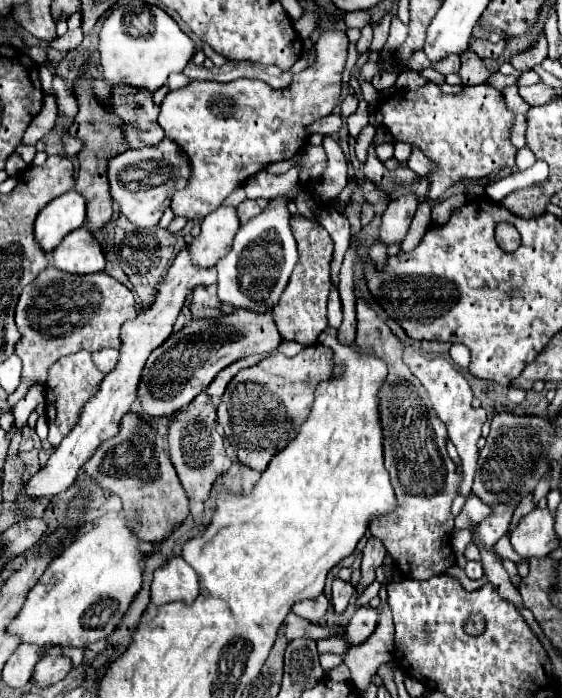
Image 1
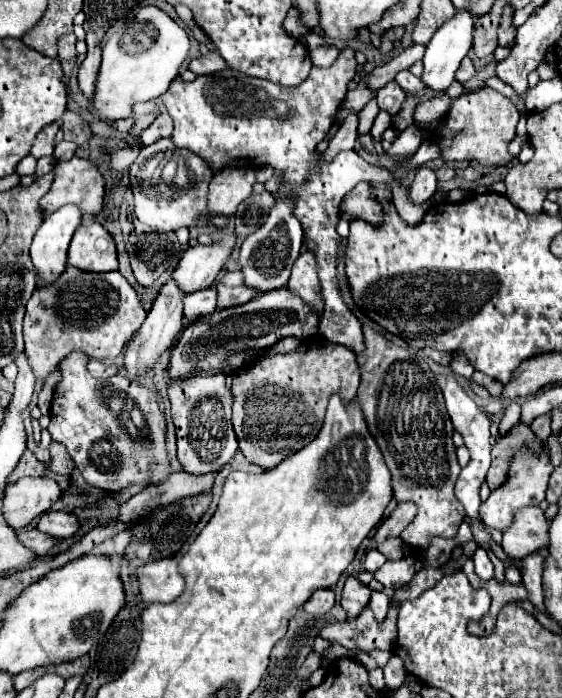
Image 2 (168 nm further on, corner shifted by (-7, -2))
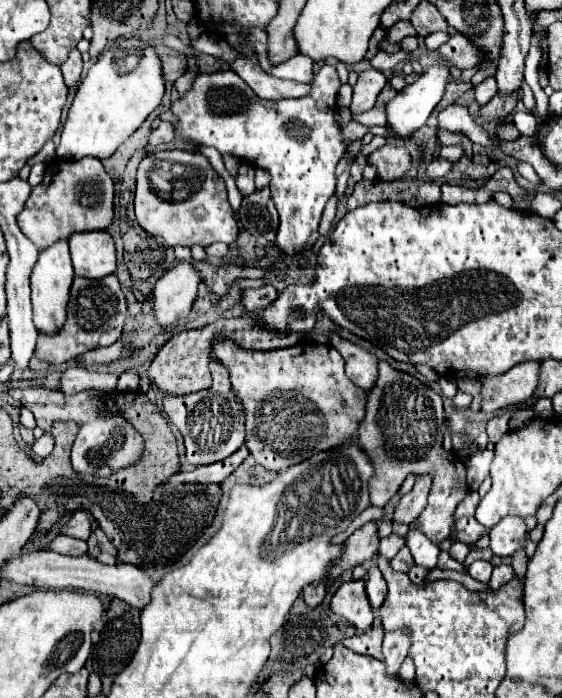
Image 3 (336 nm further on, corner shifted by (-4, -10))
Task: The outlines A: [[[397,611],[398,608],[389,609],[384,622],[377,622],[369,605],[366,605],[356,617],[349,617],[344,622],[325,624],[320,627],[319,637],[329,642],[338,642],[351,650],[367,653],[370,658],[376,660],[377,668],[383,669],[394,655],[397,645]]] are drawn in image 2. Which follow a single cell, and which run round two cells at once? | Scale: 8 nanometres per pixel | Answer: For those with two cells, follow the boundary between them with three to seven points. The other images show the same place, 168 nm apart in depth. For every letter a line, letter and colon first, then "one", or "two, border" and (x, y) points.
A: two, border (393, 651), (373, 648), (366, 652)

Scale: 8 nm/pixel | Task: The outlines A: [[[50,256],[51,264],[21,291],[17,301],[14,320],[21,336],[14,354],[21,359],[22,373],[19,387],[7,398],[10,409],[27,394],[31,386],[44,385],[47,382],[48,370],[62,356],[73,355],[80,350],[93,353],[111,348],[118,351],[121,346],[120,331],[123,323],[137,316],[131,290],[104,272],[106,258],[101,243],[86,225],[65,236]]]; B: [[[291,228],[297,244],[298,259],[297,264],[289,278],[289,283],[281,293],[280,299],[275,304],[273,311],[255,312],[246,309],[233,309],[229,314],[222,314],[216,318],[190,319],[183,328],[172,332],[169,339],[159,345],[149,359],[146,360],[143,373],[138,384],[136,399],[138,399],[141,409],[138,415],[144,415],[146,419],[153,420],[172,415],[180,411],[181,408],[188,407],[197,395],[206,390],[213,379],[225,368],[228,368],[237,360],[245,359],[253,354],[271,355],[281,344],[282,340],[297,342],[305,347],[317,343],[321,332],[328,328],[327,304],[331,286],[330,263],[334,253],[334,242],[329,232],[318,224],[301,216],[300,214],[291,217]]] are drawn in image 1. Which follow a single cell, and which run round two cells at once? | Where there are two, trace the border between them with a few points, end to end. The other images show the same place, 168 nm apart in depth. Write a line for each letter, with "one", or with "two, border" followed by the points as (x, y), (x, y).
A: two, border (51, 264), (71, 273), (88, 274), (103, 271)
B: two, border (272, 311), (273, 322), (282, 339)

